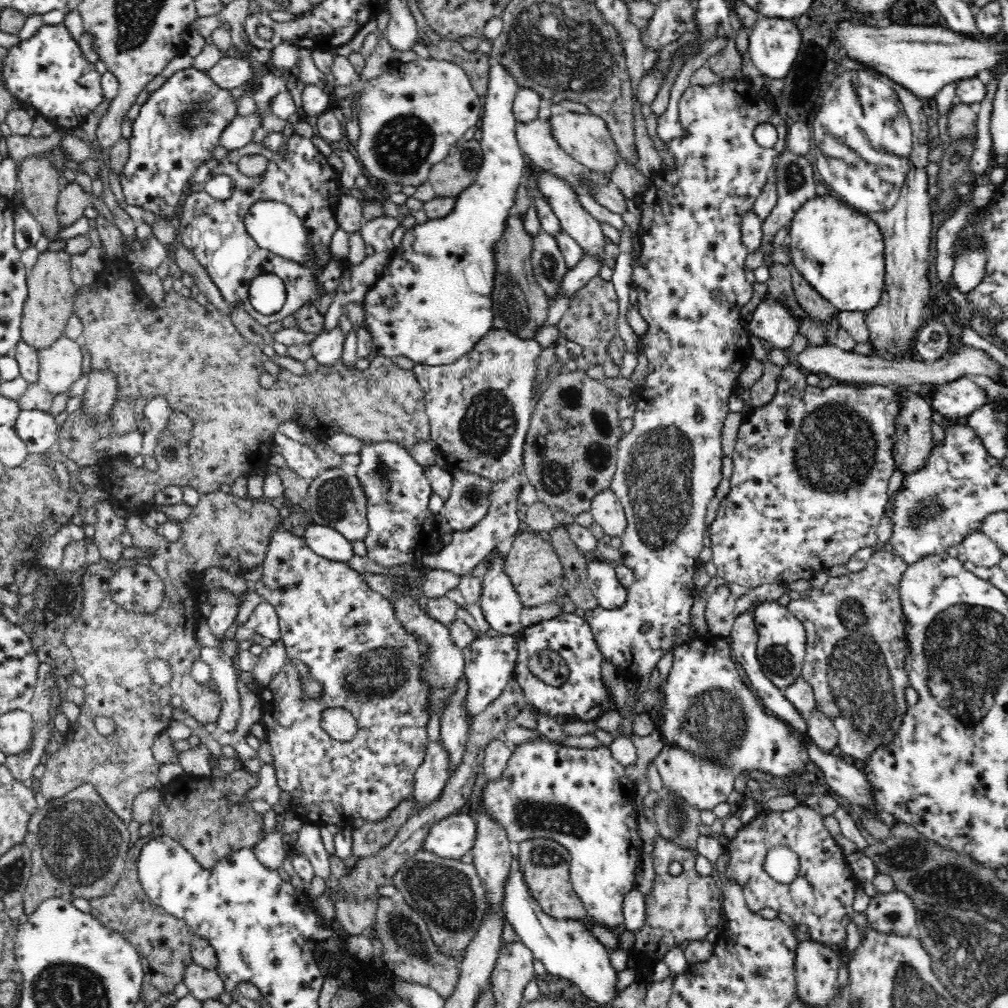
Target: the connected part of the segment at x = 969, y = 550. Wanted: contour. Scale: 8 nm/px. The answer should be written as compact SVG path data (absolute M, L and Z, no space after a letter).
M981 530L973 532L962 541L967 560L979 567L990 568L998 565L1004 554L995 542Z

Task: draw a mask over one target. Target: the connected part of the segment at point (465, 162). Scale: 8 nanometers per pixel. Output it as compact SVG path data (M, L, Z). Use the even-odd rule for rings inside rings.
M471 139L449 150L442 162L436 162L426 182L438 197L456 197L468 188L478 174L483 160L480 141Z

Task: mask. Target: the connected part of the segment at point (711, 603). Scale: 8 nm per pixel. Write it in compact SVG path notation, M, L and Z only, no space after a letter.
M724 584L718 585L714 593L707 596L705 617L709 632L714 635L728 637L735 623L736 596Z

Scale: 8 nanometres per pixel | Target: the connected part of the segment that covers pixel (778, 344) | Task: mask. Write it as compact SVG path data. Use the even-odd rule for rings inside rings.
M767 295L754 311L749 331L754 337L771 343L774 349L784 351L791 348L794 336L800 332L800 323L800 317L792 316L788 305Z

